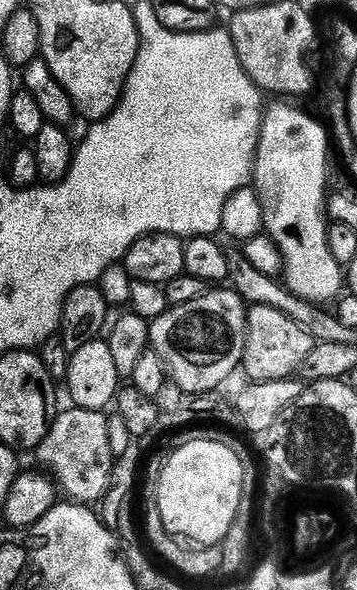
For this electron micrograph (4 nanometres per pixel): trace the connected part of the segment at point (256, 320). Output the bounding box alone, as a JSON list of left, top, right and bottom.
[242,305,317,383]

